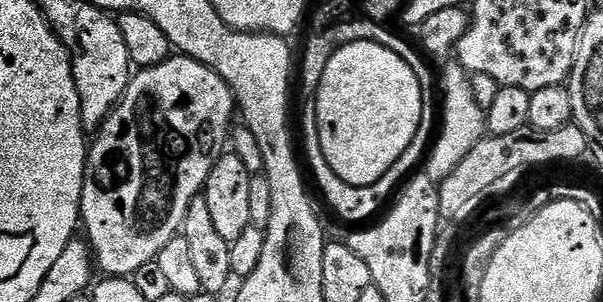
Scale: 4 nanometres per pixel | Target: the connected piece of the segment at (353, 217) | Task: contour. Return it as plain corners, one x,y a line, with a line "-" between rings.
312,104
306,106
306,115
302,118
302,142
306,145
306,158
304,154
304,162
308,167
309,177
312,179
312,182
312,177
314,177
314,182
318,185
318,190
322,193
323,200
326,201
344,221
358,222
354,224
366,224
371,220
377,219
383,207
391,201
395,191
407,181
408,175
411,173
409,170
412,169
418,161
418,165
423,161
424,155
428,150
427,143
425,146
422,140
415,140
404,152
404,156
400,156
400,160
396,160
396,164
392,164
392,168
388,168
388,172
384,172
384,176
380,176
380,180
376,180
376,184
372,184
371,186
353,186
344,180
340,180
336,176
336,172
332,172
332,168
328,164
328,160
320,148
318,117
316,116
316,108

